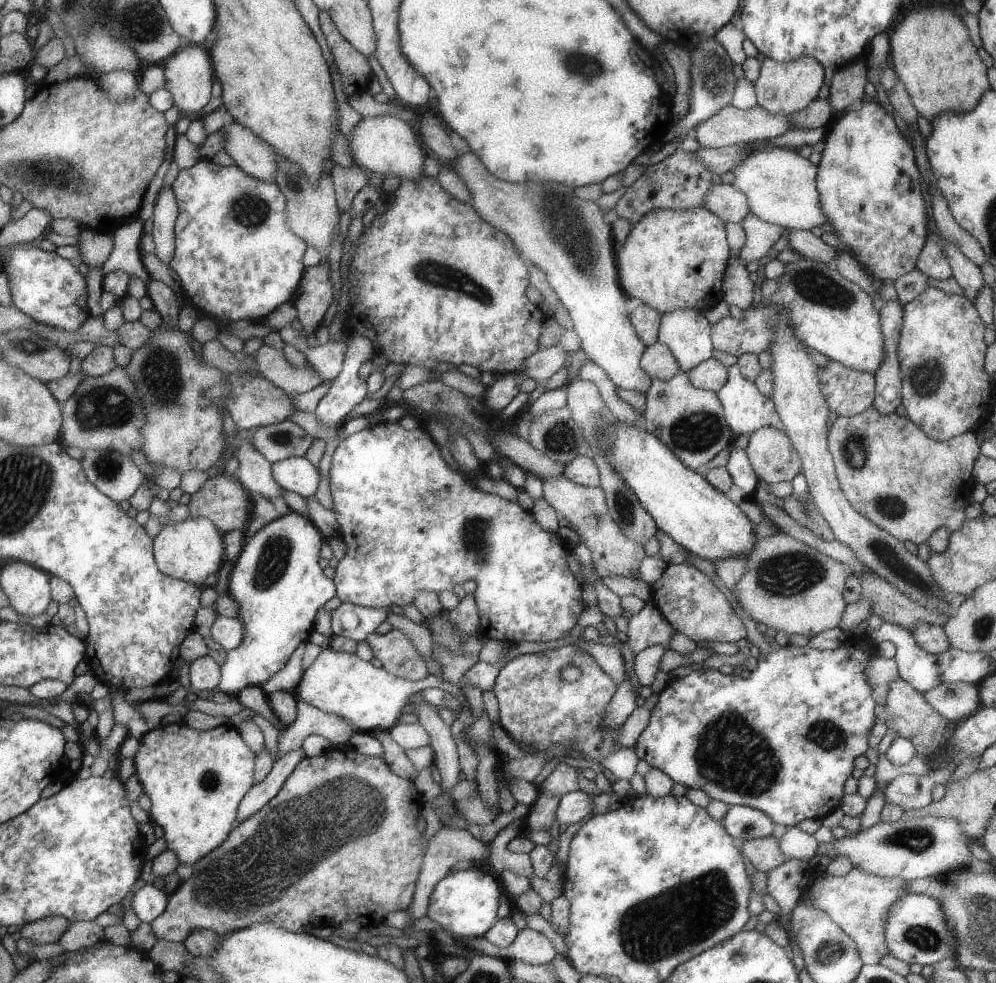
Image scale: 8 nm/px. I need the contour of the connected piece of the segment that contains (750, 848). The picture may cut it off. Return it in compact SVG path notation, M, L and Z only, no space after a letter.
M773 836L743 841L740 846L742 853L748 856L757 871L770 873L788 861L779 840Z

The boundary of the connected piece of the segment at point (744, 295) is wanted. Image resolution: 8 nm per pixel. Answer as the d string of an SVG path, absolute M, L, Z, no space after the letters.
M732 251L723 280L723 300L730 307L735 306L744 310L751 306L754 283L745 264L740 260L739 252Z

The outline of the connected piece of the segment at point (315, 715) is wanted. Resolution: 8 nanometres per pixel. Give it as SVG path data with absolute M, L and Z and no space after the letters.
M297 701L297 717L280 734L277 747L279 756L302 748L302 742L310 734L319 734L329 740L332 746L347 747L356 732L350 721L338 715L324 712L310 703Z

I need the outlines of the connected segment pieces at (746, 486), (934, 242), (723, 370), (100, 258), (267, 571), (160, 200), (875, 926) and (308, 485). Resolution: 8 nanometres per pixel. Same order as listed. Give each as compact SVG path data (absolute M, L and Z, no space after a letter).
M732 446L730 458L725 466L732 475L733 483L740 486L747 499L753 499L758 488L759 476L756 474L748 453Z
M934 233L928 237L924 250L921 251L916 269L921 270L928 278L946 280L953 276L952 267L945 255L941 238Z
M714 357L703 360L685 372L694 386L718 392L729 378L729 369Z
M85 228L78 244L78 248L82 253L80 259L90 267L98 266L103 268L112 254L114 254L115 246L116 239L114 234Z
M291 511L279 516L276 520L263 526L247 541L245 541L239 557L233 563L230 572L230 582L227 591L237 601L239 606L237 619L244 625L246 636L242 644L227 651L227 658L220 666L221 677L215 691L222 691L235 697L247 686L262 686L262 682L282 670L291 660L295 650L309 640L310 633L315 630L314 616L325 602L337 595L335 582L322 574L320 568L320 546L323 546L324 536L320 530L304 515Z
M172 185L162 187L155 198L152 236L156 245L156 256L169 265L175 251L175 222L179 206Z
M856 867L843 877L835 877L829 875L826 870L822 870L809 878L799 902L831 915L855 939L864 965L873 965L889 954L885 930L888 909L906 894L901 888L906 886L907 882L896 877L884 878L869 875Z
M290 457L271 464L272 476L284 491L292 491L305 499L313 496L321 475L318 467L306 457Z

